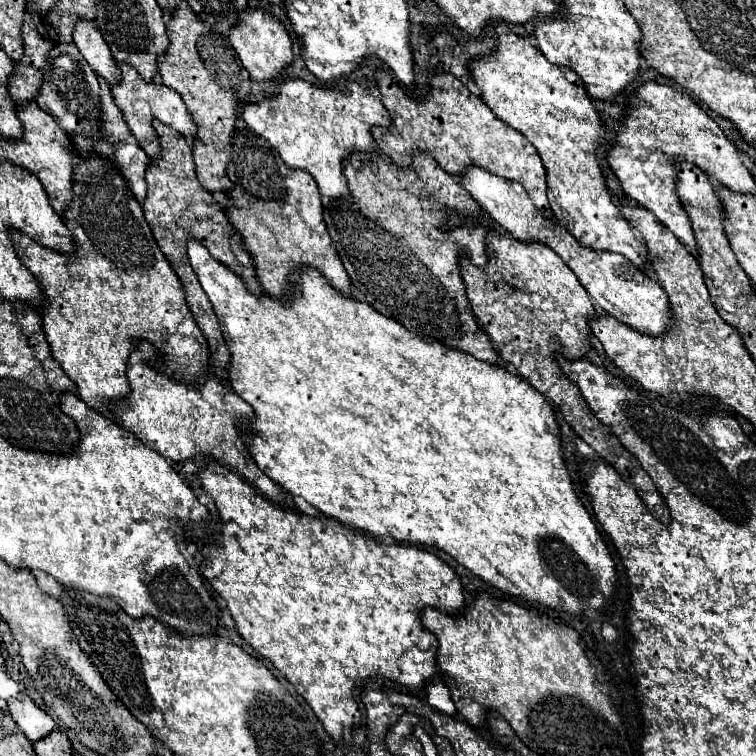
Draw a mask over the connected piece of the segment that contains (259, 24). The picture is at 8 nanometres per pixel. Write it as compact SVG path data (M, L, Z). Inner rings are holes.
M246 9L240 15L240 23L236 29L230 31L230 43L234 51L238 53L244 69L260 83L274 81L286 67L294 63L294 51L292 51L292 39L286 31L286 27L268 11L262 9Z

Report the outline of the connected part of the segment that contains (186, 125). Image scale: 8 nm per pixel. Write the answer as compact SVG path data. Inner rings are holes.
M118 63L120 71L122 71L122 83L120 85L114 85L112 89L112 97L116 101L116 105L120 107L130 131L134 133L134 137L138 139L140 147L152 157L160 157L162 153L162 147L160 147L160 139L158 139L158 133L156 129L152 127L152 121L158 119L162 121L164 125L176 129L178 133L182 133L186 139L194 139L196 137L196 125L194 125L194 119L192 115L188 113L182 97L166 87L166 85L156 85L156 83L146 83L140 73L136 73L136 69L132 69L132 65L126 65L126 63Z

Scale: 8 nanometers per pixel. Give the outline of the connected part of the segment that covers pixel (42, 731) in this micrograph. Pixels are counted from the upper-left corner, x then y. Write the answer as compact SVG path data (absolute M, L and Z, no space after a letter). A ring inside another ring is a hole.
M18 693L12 699L8 699L8 709L16 725L30 741L38 741L46 737L56 727L54 719L46 711L36 707L26 693Z

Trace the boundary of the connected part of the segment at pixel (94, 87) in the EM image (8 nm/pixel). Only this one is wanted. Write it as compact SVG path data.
M74 43L52 49L44 65L44 83L36 95L36 103L50 113L66 133L96 135L96 125L100 123L100 83Z

